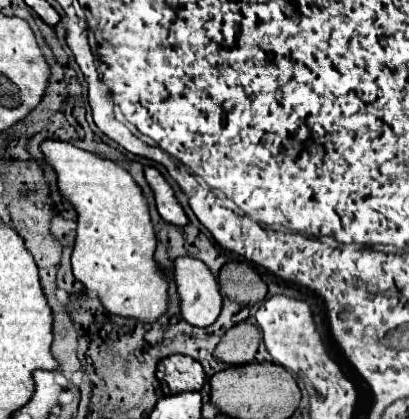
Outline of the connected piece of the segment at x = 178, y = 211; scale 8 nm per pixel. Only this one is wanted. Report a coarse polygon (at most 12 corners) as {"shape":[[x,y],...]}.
{"shape":[[156,167],[144,177],[154,193],[156,209],[166,223],[186,225],[188,217],[174,191]]}

